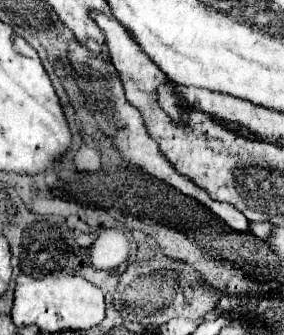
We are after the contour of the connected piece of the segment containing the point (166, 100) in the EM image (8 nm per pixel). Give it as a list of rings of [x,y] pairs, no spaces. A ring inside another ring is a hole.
[[[170,81],[166,85],[160,85],[158,101],[160,101],[160,107],[170,113],[172,121],[176,121],[176,125],[184,125],[184,121],[180,121],[180,103],[176,101],[176,93],[172,93],[172,89],[174,89],[174,83]]]

